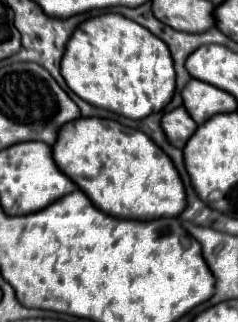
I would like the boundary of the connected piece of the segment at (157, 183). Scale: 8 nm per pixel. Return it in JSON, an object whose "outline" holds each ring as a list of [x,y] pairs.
{"outline":[[[78,118],[60,130],[52,150],[60,170],[72,178],[72,182],[76,182],[100,210],[112,214],[114,218],[150,222],[150,218],[178,218],[186,210],[186,190],[170,156],[140,130],[126,128],[108,118]]]}

